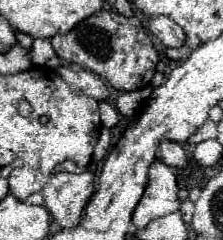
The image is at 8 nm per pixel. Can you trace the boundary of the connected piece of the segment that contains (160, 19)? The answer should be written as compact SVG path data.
M152 16L148 18L148 30L164 44L164 46L180 46L184 42L184 32L178 28L176 34L176 22L166 16Z

